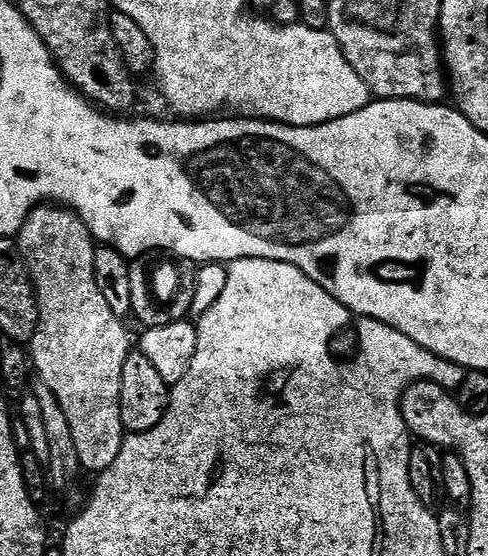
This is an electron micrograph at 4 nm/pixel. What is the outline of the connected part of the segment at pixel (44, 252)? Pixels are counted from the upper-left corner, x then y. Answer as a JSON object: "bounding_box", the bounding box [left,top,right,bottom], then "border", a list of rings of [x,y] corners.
{"bounding_box":[16,204,132,471],"border":[[[43,204],[37,206],[24,220],[16,235],[18,246],[30,270],[30,279],[34,282],[34,293],[38,295],[38,327],[34,338],[28,343],[33,369],[40,377],[41,385],[46,386],[56,396],[64,416],[68,419],[68,428],[72,428],[72,440],[76,440],[78,465],[83,471],[106,470],[120,448],[124,431],[120,416],[120,384],[124,376],[124,360],[132,352],[127,323],[108,308],[104,295],[100,293],[100,284],[96,284],[94,271],[94,251],[96,243],[90,230],[78,215],[67,210],[61,204]]]}

